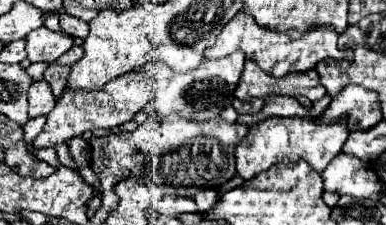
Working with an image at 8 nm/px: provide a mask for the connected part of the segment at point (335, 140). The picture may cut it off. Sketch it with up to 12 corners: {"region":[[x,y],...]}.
{"region":[[267,118],[235,148],[251,180],[279,160],[315,172],[341,152],[345,124]]}

